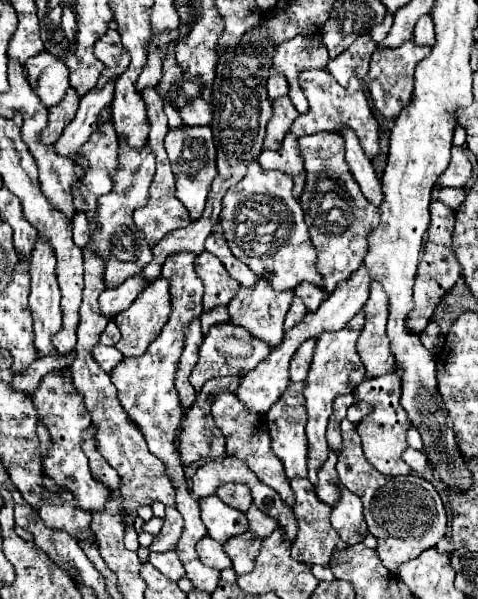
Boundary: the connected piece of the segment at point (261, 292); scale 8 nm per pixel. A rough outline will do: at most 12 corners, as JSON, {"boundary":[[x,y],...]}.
{"boundary":[[265,277],[239,287],[227,305],[233,323],[273,347],[293,291],[275,291]]}

